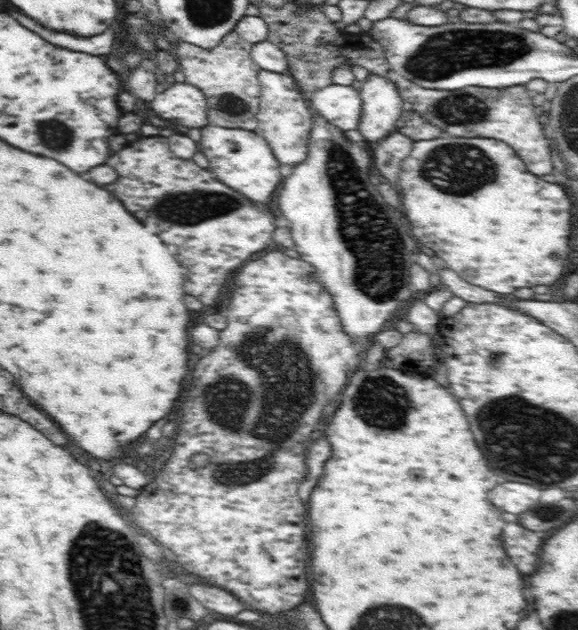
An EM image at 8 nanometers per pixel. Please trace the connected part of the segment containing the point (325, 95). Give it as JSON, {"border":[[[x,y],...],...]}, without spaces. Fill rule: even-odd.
{"border":[[[332,84],[307,97],[312,112],[320,113],[342,131],[356,130],[362,118],[362,99],[352,86]]]}

